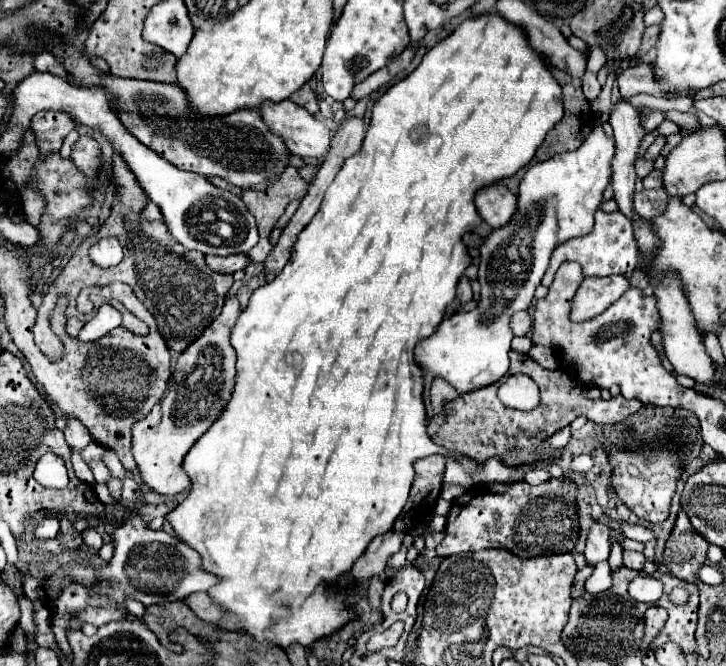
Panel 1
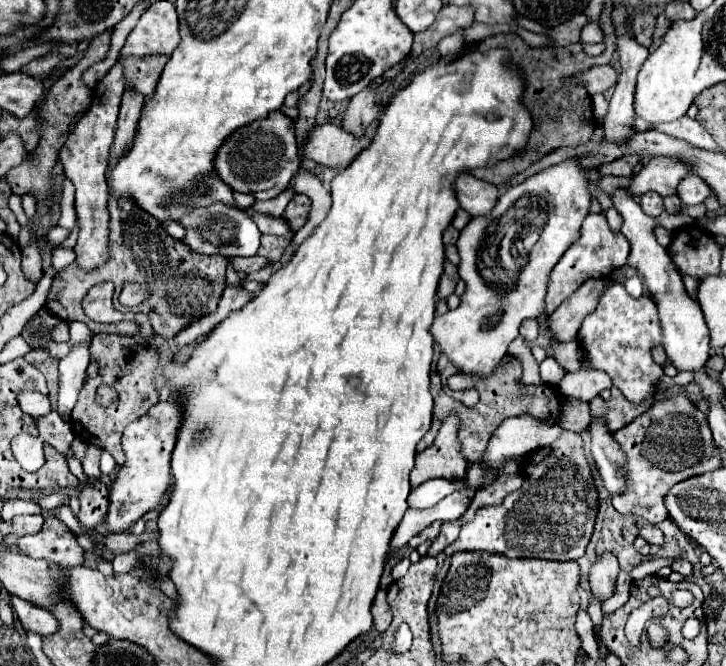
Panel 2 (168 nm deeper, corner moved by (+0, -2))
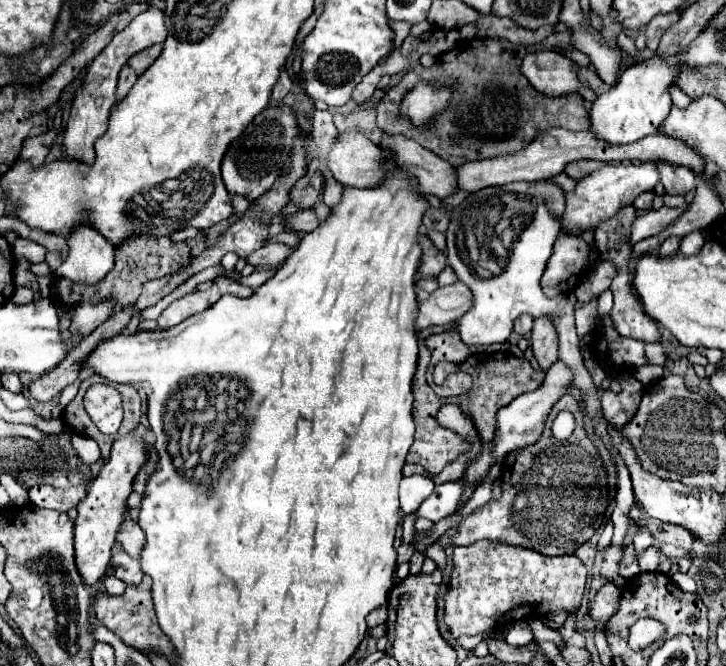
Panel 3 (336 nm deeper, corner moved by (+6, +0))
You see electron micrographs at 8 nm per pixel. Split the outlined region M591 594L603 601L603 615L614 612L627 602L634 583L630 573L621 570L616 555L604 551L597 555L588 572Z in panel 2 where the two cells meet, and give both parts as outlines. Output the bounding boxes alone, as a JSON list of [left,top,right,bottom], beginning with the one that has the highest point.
[[588,551,620,601],[602,570,633,615]]

